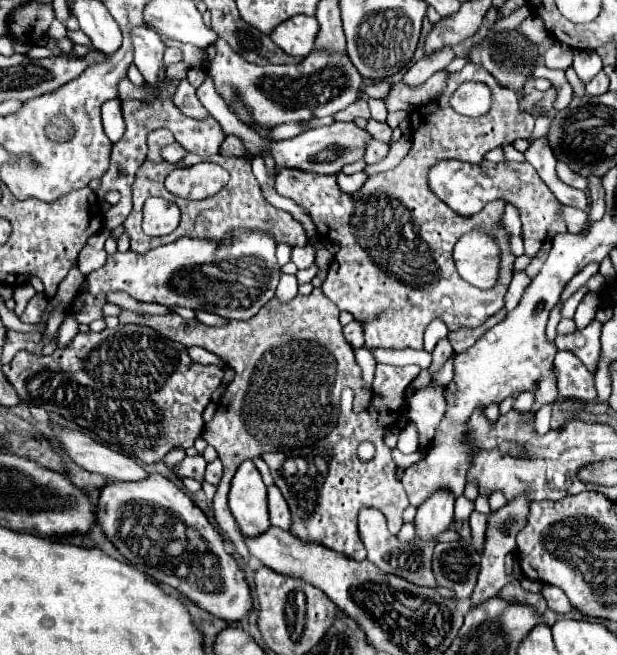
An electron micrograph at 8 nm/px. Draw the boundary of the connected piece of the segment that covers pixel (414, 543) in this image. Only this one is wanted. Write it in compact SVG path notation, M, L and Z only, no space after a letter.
M360 509L358 513L358 529L360 529L360 537L362 537L362 543L368 551L368 559L378 565L384 573L392 573L392 575L398 575L414 585L420 585L420 587L432 587L436 589L438 583L432 575L432 551L438 543L444 543L444 541L456 541L460 537L456 537L456 533L446 531L446 533L440 533L434 541L418 541L418 539L412 539L408 543L402 543L396 535L392 535L386 527L386 517L378 511L378 509Z

